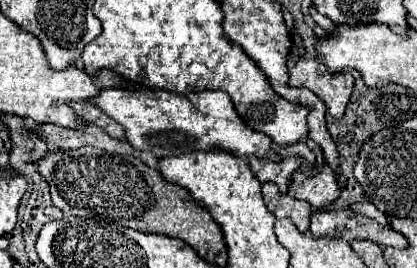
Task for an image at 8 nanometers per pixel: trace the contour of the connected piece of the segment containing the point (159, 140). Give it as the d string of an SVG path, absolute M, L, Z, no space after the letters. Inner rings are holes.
M108 88L102 90L96 98L90 100L100 110L104 110L112 120L120 122L126 130L128 142L136 150L148 150L156 158L178 156L188 152L208 152L208 150L224 150L236 154L238 158L256 156L280 162L280 154L272 150L272 140L266 134L254 132L248 128L240 116L236 116L236 108L232 100L224 92L196 92L196 94L176 94L154 88Z

